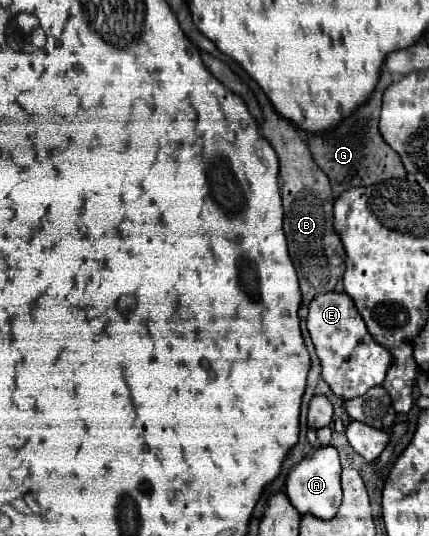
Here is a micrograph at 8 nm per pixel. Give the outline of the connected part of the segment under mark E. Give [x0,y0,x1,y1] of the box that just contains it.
[306,292,394,400]

